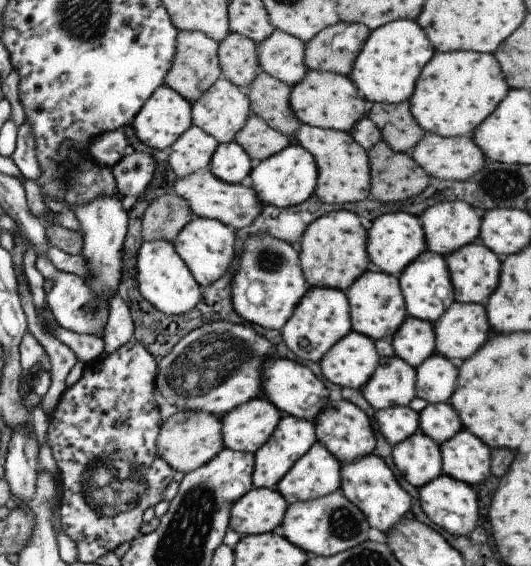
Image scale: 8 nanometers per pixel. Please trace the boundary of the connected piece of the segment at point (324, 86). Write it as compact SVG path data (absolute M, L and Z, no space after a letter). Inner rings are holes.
M309 69L307 75L295 86L290 97L290 104L295 115L303 124L323 129L336 129L339 131L354 130L357 122L366 115L366 98L361 95L357 84L349 77L337 72L315 71Z

